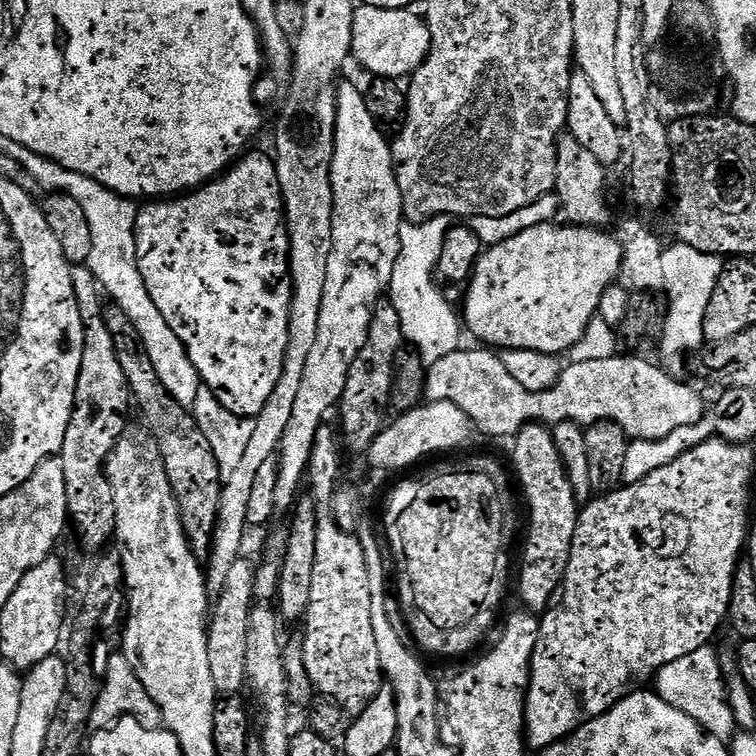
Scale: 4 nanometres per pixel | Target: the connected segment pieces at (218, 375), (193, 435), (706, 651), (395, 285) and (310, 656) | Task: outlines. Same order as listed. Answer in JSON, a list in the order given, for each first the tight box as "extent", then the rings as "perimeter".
[{"extent":[136,152,292,418],"perimeter":[[[251,152],[241,156],[223,176],[187,194],[145,203],[136,213],[136,261],[154,306],[158,306],[162,318],[166,318],[166,326],[170,326],[170,330],[174,330],[174,334],[184,343],[186,354],[196,367],[203,387],[212,389],[216,400],[226,410],[245,418],[257,416],[262,406],[266,406],[266,398],[274,394],[274,386],[278,386],[286,354],[288,315],[292,301],[292,277],[288,274],[288,221],[284,218],[284,199],[278,182],[276,161],[271,155]]]},{"extent":[104,306,222,557],"perimeter":[[[112,306],[105,311],[104,321],[112,335],[112,341],[116,343],[116,353],[126,374],[131,399],[135,407],[136,404],[140,407],[140,412],[152,431],[151,439],[155,447],[160,449],[160,457],[166,466],[166,478],[170,478],[172,493],[178,502],[180,521],[188,535],[188,544],[197,557],[207,557],[212,551],[212,537],[216,535],[222,487],[220,464],[214,458],[214,450],[210,442],[206,442],[206,434],[197,424],[196,417],[160,385],[158,374],[144,352],[135,326],[128,321],[128,315],[122,309]]]},{"extent":[654,646,738,742],"perimeter":[[[712,646],[699,648],[694,650],[694,654],[686,654],[686,658],[678,658],[678,662],[662,666],[654,677],[654,691],[667,704],[694,718],[694,722],[698,722],[711,736],[728,742],[732,740],[738,725],[736,713],[728,702],[728,685],[722,656],[714,649]]]},{"extent":[388,218,464,363],"perimeter":[[[437,218],[427,222],[408,222],[401,230],[401,254],[397,262],[394,263],[394,273],[388,289],[388,296],[391,304],[398,310],[399,320],[402,322],[402,330],[405,341],[416,350],[421,352],[429,363],[440,361],[448,354],[452,354],[461,349],[460,340],[464,335],[459,313],[454,312],[451,304],[444,296],[443,292],[436,286],[434,278],[438,272],[440,263],[440,251],[444,248],[444,241],[450,235],[448,229],[449,221],[444,218]]]},{"extent":[302,514,382,718],"perimeter":[[[320,514],[317,518],[314,574],[308,611],[302,619],[302,637],[306,674],[312,688],[355,718],[382,691],[382,673],[378,642],[374,642],[366,554],[359,535],[352,534],[341,528],[332,514]]]}]

